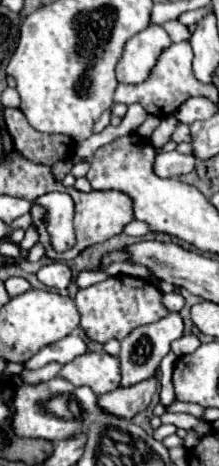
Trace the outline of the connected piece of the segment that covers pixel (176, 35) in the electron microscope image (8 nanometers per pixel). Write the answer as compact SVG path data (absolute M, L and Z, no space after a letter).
M171 20L171 22L163 24L163 28L167 30L167 34L169 34L169 38L171 38L173 42L189 40L189 36L191 36L191 32L187 30L187 26L183 26L183 24L181 24L181 22L177 22L177 20Z

